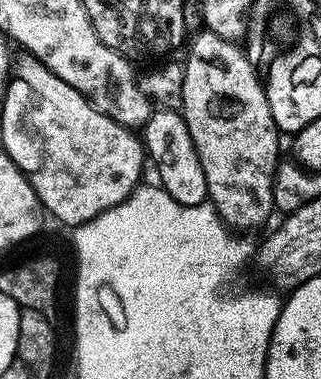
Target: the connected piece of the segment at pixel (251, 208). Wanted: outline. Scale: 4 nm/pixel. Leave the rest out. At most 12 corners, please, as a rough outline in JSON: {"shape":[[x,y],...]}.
{"shape":[[238,42],[191,43],[181,114],[228,228],[276,210],[279,126]]}

